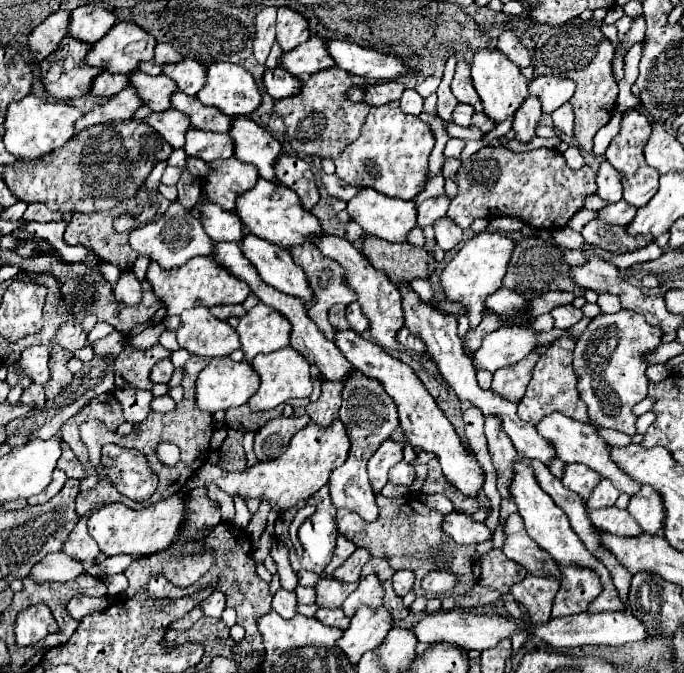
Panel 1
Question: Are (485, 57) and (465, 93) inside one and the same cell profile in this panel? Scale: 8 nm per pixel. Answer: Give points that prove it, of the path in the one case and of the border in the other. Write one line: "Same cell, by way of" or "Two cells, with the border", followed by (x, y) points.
Two cells, with the border (471, 63), (471, 75), (473, 85), (476, 89), (476, 92), (478, 92), (479, 97), (481, 98), (483, 104), (483, 111)

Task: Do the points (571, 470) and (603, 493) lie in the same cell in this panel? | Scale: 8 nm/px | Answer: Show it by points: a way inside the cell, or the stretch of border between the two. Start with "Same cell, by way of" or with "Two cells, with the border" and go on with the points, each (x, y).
Two cells, with the border (585, 501), (593, 494), (594, 488), (599, 483), (601, 483), (603, 479)

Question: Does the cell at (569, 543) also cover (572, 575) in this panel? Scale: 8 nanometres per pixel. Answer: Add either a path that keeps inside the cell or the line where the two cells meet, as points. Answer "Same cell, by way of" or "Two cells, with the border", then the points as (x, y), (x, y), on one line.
Two cells, with the border (559, 564), (588, 567), (600, 576), (603, 592), (590, 604), (588, 611)

